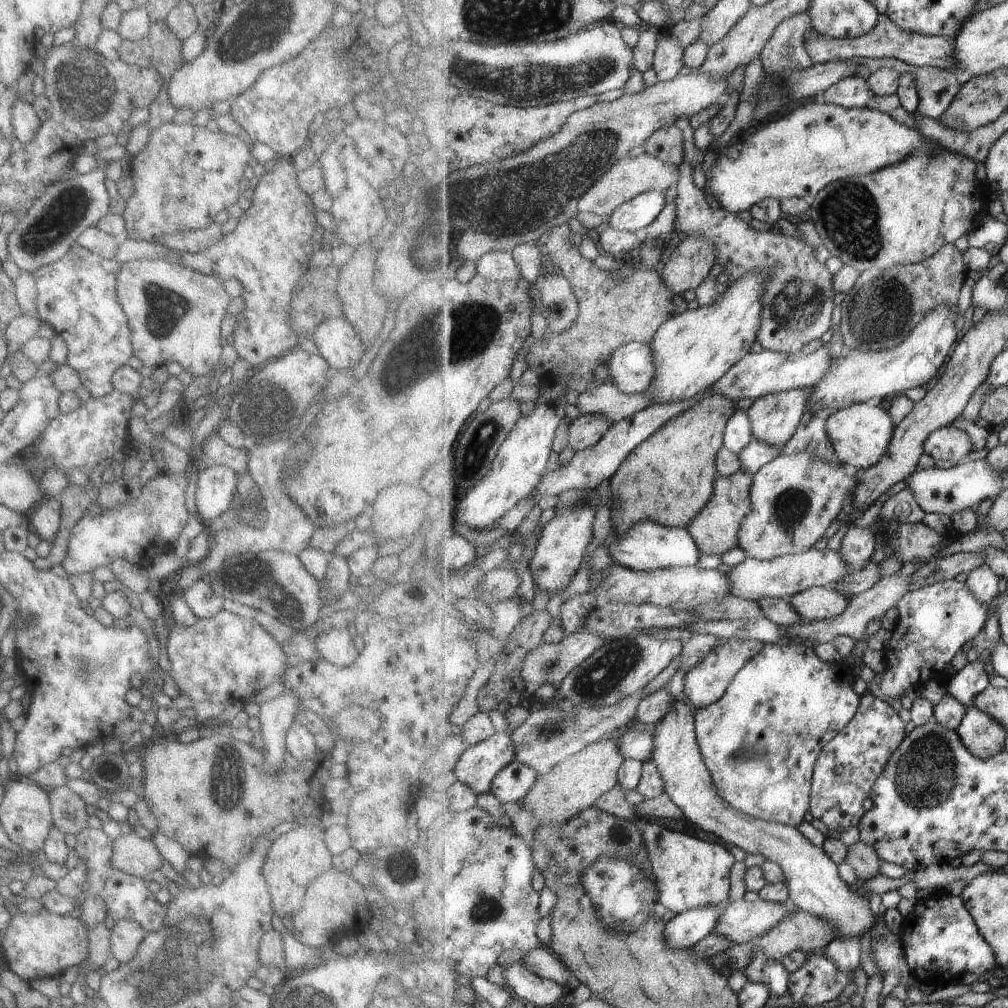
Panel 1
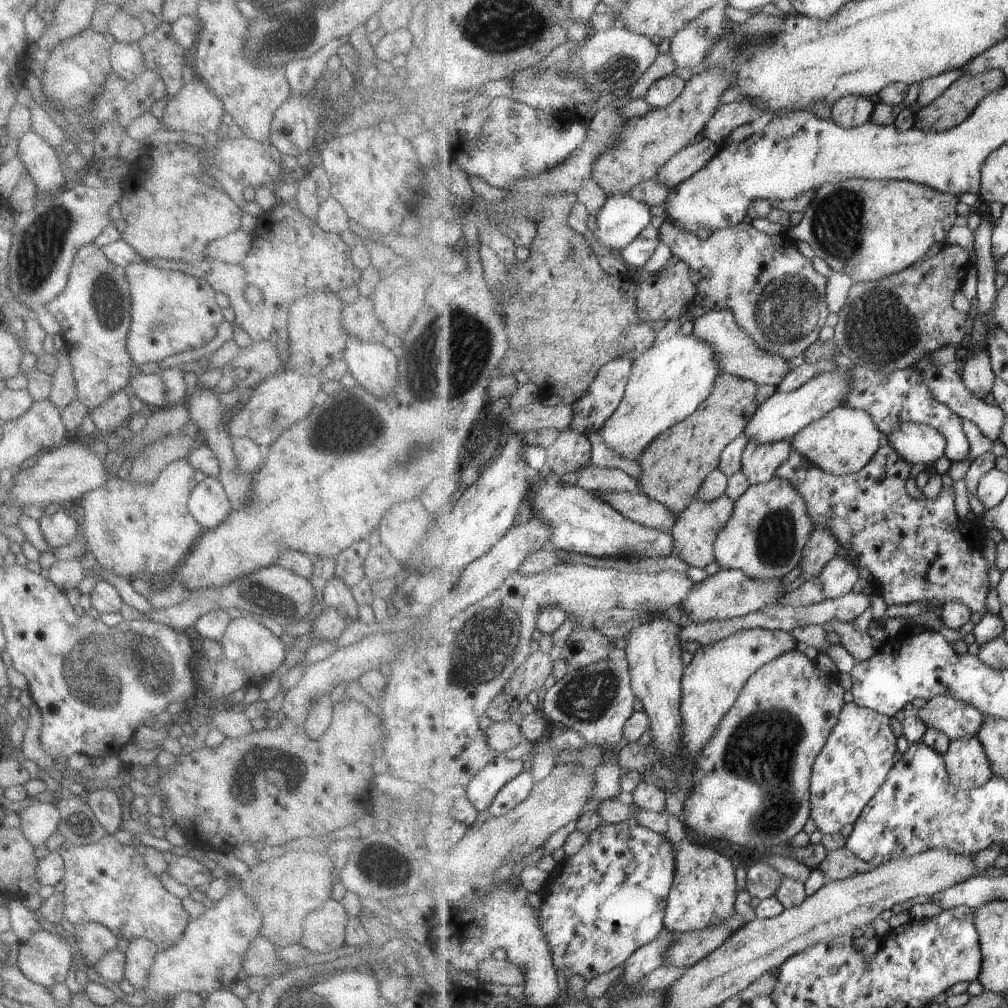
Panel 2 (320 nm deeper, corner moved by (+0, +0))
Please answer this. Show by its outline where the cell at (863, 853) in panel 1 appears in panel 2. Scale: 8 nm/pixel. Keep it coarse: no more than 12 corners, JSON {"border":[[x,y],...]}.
{"border":[[848,848],[828,851],[819,865],[826,882],[858,872],[859,858]]}

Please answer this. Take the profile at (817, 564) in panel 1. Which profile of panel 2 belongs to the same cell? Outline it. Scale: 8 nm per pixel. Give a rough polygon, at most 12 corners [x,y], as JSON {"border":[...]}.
{"border":[[720,569],[681,606],[691,622],[728,621],[777,603],[781,579]]}

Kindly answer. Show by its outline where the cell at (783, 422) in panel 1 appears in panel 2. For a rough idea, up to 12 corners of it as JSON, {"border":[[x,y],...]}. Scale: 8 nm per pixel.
{"border":[[790,439],[750,440],[742,456],[749,484],[769,482],[793,451]]}

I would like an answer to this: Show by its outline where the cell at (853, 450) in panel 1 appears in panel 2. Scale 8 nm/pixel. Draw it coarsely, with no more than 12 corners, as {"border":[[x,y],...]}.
{"border":[[841,404],[801,429],[794,451],[851,475],[885,443],[868,412]]}

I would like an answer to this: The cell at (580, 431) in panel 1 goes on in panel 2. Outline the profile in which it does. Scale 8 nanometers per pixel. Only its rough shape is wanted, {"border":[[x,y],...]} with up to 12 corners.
{"border":[[567,428],[547,448],[549,472],[565,476],[591,462],[586,434]]}

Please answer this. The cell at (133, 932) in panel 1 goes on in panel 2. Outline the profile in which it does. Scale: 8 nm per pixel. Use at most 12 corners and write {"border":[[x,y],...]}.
{"border":[[131,939],[124,953],[124,978],[141,989],[158,948]]}

